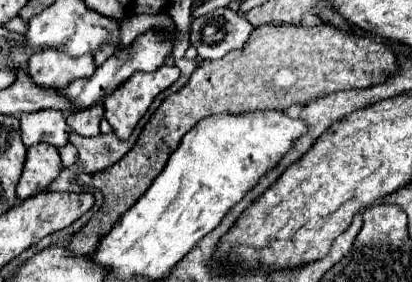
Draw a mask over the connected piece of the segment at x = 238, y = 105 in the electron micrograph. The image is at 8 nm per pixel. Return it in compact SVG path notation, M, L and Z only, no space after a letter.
M262 25L262 27L254 29L252 37L248 41L248 47L242 49L240 53L228 53L228 57L222 57L218 61L202 61L196 67L196 71L192 73L190 81L180 91L172 93L170 97L166 97L162 101L162 105L156 109L156 113L150 117L144 131L140 133L140 139L136 141L134 149L130 149L116 165L112 165L112 167L108 167L100 173L76 177L76 183L80 183L84 187L100 189L102 195L104 195L104 203L98 209L98 213L94 213L92 219L78 233L72 235L66 249L74 257L84 257L90 251L94 251L102 233L108 231L114 225L114 221L118 221L118 217L124 211L128 211L144 195L144 191L152 185L152 181L164 169L168 157L180 145L182 137L200 119L216 115L216 113L234 113L236 115L236 113L244 113L244 111L264 111L264 109L282 111L290 105L306 105L312 99L316 99L320 95L334 93L334 91L366 89L366 87L372 87L372 85L380 85L390 75L394 75L394 71L396 71L394 51L386 43L376 41L374 37L364 37L364 35L358 35L358 33L340 31L340 29L334 29L332 25L314 25L314 27L308 27L308 29L292 27L292 25Z

